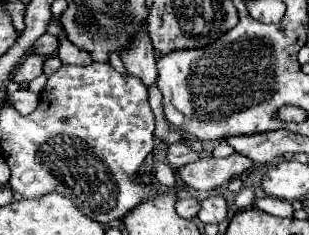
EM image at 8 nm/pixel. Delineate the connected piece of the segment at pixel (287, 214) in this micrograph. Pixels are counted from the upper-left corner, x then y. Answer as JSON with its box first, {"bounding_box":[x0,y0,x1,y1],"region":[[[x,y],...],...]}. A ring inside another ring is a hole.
{"bounding_box":[255,196,293,218],"region":[[[261,196],[255,200],[255,208],[279,216],[279,218],[293,218],[293,208],[291,202],[285,200],[275,200],[275,196]]]}

